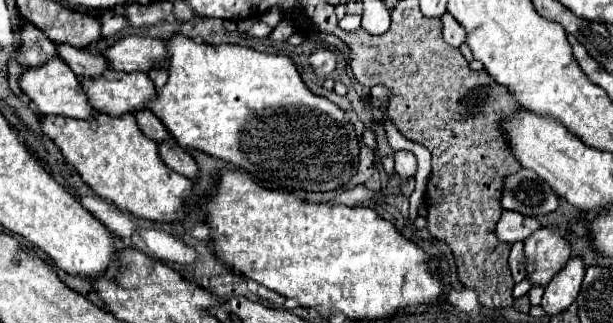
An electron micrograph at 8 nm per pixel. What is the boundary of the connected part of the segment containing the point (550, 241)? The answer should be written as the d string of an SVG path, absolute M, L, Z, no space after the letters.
M541 226L525 240L527 276L533 284L545 286L565 264L565 258L569 258L569 254L571 246L567 238L563 238L555 226Z

